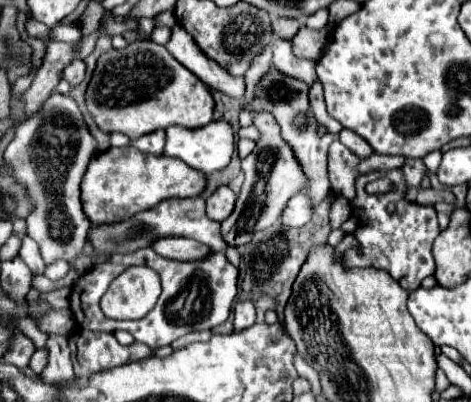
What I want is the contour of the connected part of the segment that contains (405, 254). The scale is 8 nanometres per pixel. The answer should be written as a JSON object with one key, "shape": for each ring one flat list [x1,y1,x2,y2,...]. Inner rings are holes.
{"shape":[[371,171,357,179,357,197,353,201,353,207,361,209,361,219,357,227,363,227,363,231,355,231,355,239,359,241,357,247,351,247,343,255,343,263,347,267,377,267,387,269,393,279,407,291,413,291,419,287,419,283,433,275,435,261,431,255,431,245,435,237,439,235,437,225,437,211,433,205,419,205,405,199,407,186,401,171],[387,177,393,183,393,189,385,194,370,195,365,191,365,185,373,179],[388,202,395,202,396,210,389,213]]}

